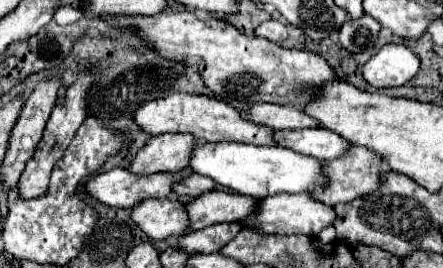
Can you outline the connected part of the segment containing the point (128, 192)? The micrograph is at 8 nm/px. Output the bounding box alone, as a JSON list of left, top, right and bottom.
[85,168,191,208]

